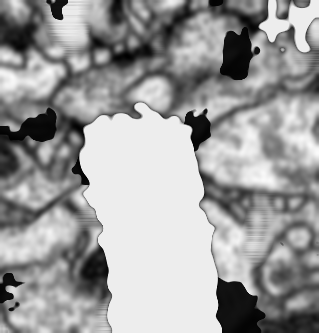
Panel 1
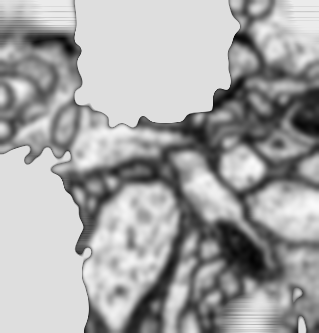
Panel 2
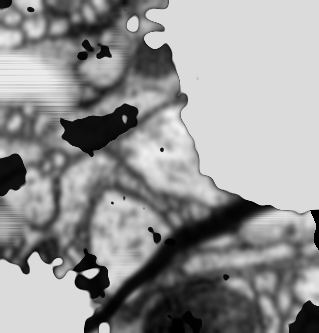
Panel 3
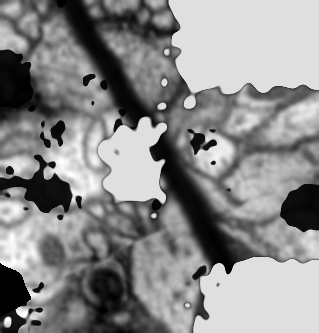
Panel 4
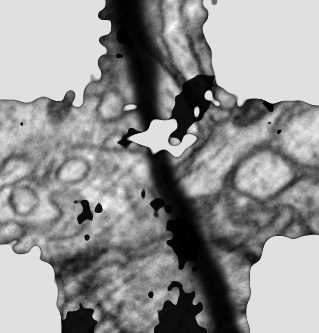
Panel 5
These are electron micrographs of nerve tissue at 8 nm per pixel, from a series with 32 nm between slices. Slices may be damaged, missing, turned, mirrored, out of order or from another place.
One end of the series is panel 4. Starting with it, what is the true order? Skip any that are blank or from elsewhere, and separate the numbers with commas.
4, 2, 5, 1, 3

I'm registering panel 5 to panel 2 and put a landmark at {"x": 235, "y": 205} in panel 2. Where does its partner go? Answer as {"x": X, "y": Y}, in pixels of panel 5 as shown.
{"x": 257, "y": 139}

